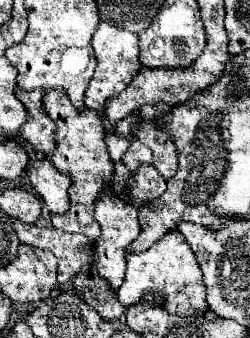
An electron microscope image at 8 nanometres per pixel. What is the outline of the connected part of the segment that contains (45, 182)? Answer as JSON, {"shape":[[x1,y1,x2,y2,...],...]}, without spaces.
{"shape":[[38,158,36,166,28,166,26,170,28,180,32,182,32,186,36,188,38,196,46,202,46,206,50,208,52,214,64,214,68,210,68,186,70,186,70,178,64,176,62,172,58,172,52,162,48,162,46,158]]}

